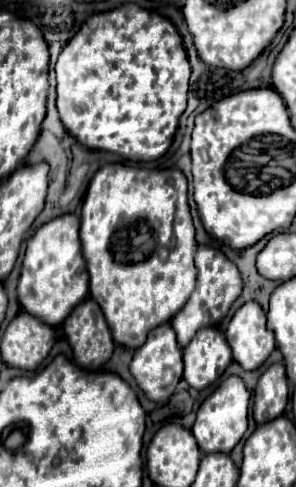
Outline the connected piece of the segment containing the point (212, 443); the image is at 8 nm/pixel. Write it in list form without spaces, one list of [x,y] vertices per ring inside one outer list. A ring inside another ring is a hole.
[[[230,375],[224,379],[216,391],[200,405],[196,413],[196,421],[192,427],[192,435],[198,441],[198,447],[202,453],[230,453],[234,445],[242,439],[248,427],[248,405],[250,405],[250,393],[244,385],[244,381],[236,375]]]

